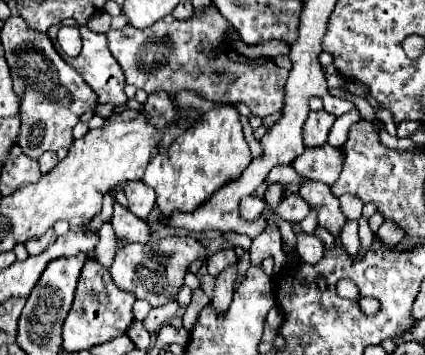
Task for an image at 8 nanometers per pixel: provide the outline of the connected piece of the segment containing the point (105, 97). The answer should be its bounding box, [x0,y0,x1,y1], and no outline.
[68,27,128,109]

